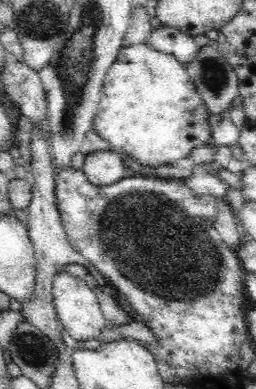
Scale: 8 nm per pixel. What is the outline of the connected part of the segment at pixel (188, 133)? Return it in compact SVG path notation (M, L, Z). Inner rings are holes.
M123 44L105 73L102 96L92 128L110 145L111 152L119 153L122 149L140 165L157 167L188 157L192 149L205 144L211 134L208 117L186 66L175 56L163 53L151 44Z

